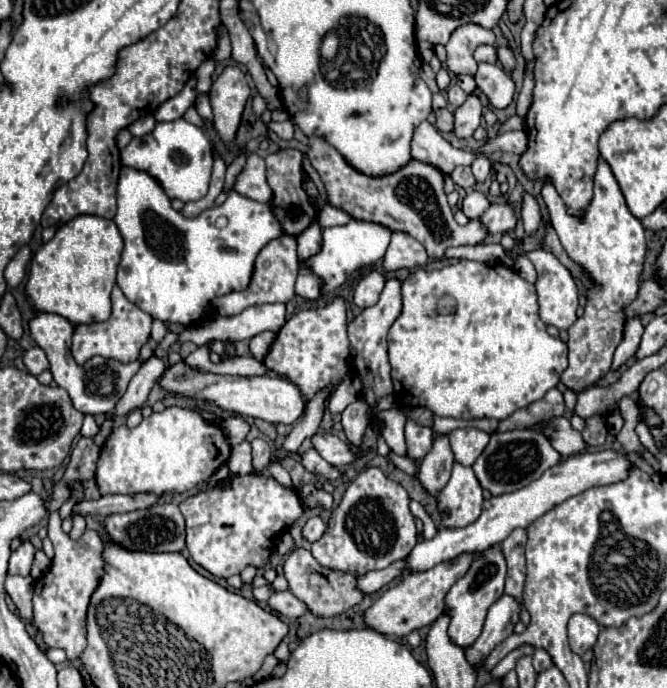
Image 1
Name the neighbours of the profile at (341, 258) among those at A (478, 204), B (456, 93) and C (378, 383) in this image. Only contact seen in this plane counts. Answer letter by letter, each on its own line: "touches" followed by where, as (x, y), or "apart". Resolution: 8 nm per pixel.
A: apart
B: apart
C: apart

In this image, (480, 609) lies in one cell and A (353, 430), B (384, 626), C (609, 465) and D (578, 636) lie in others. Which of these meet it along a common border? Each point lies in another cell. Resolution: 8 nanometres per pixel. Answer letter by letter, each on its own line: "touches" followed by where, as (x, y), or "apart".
A: apart
B: touches (455, 582)
C: touches (489, 548)
D: apart

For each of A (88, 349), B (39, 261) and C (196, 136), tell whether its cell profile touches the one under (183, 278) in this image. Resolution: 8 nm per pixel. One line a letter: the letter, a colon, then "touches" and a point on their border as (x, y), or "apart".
A: touches (133, 302)
B: touches (122, 248)
C: touches (151, 176)

